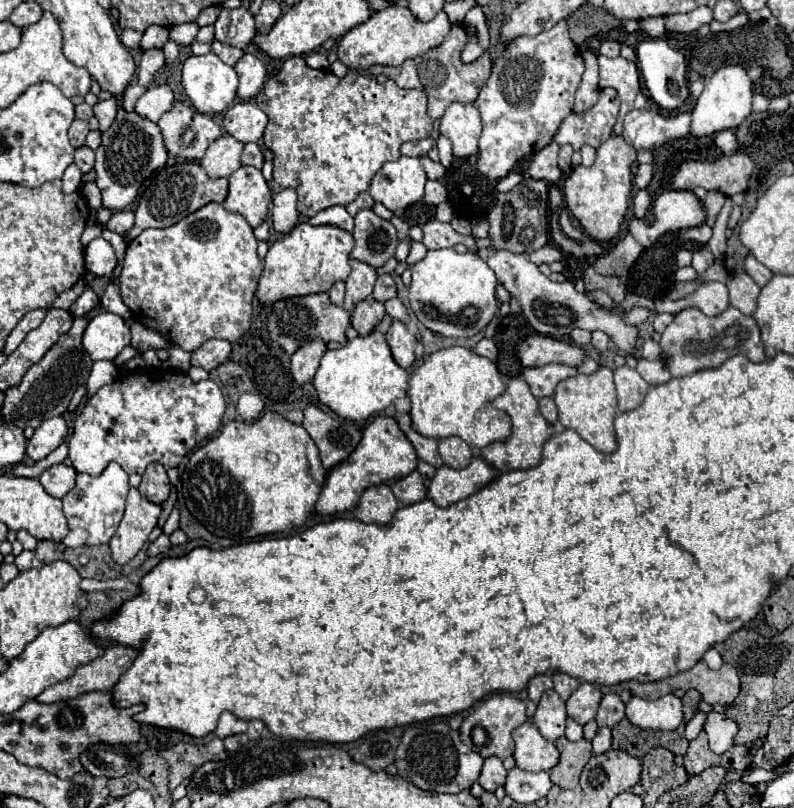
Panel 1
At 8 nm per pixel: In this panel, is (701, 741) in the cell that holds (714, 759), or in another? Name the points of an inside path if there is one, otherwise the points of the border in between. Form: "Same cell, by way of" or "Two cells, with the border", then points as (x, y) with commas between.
Same cell, by way of (711, 758)

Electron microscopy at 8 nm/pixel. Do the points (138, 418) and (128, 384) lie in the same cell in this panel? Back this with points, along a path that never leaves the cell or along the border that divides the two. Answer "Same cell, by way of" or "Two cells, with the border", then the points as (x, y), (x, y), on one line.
Same cell, by way of (131, 401)

